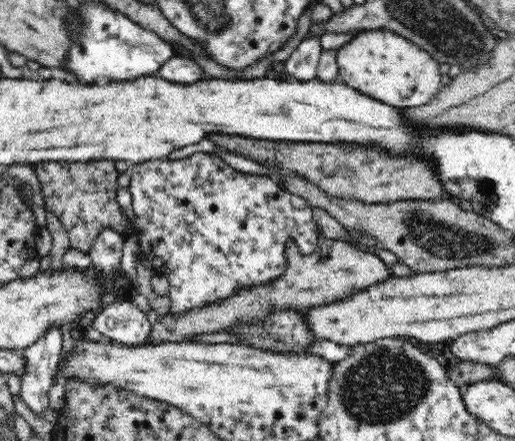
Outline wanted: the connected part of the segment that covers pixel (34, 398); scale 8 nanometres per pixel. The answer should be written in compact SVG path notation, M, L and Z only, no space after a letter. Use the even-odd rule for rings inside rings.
M61 327L47 329L22 354L26 362L20 396L37 417L43 417L43 411L49 409L47 391L55 383L53 373L58 367L63 343L60 329Z

